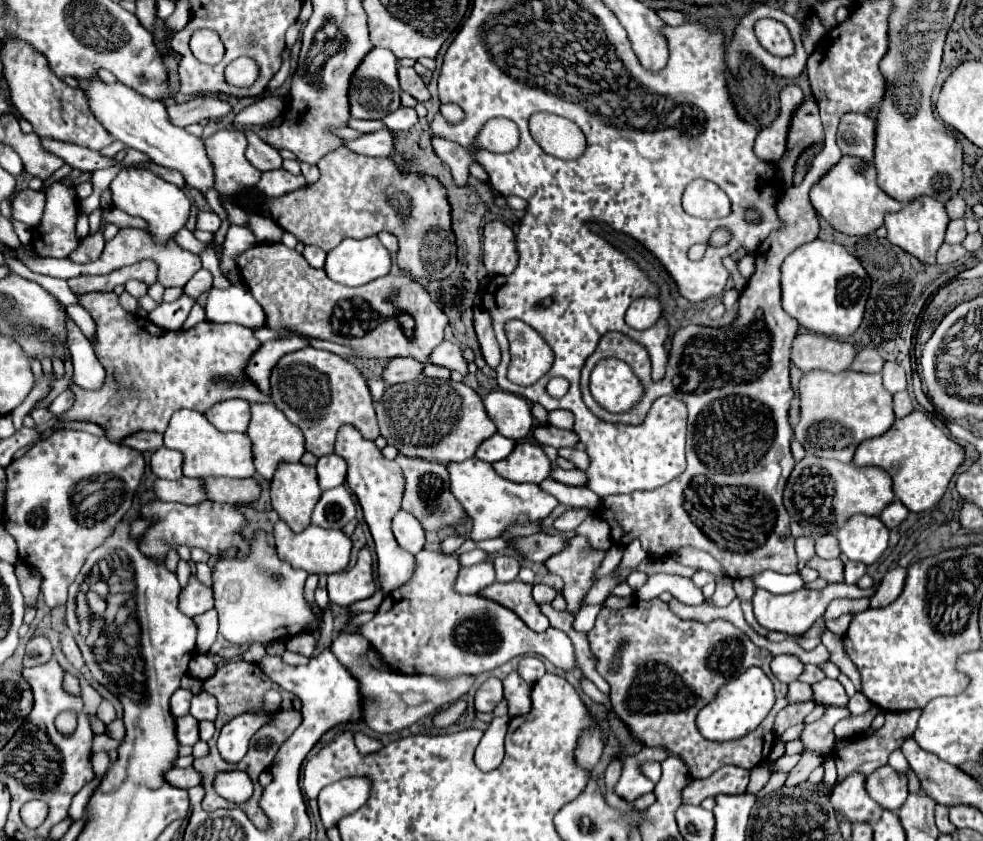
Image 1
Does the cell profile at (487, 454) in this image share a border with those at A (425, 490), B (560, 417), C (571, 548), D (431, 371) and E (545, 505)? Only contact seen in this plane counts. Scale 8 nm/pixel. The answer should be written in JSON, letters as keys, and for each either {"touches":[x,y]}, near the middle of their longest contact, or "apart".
{"A":"apart","B":"apart","C":"apart","D":"apart","E":{"touches":[482,460]}}

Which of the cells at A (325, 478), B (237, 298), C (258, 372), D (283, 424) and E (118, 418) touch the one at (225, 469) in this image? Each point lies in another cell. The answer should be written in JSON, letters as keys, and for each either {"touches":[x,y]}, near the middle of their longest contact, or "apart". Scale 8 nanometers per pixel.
{"A":"apart","B":"apart","C":"apart","D":{"touches":[251,451]},"E":{"touches":[181,409]}}

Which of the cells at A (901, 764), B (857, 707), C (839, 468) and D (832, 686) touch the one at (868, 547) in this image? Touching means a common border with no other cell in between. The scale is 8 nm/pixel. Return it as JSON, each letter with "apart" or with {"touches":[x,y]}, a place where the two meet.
{"A":"apart","B":"apart","C":{"touches":[853,515]},"D":"apart"}

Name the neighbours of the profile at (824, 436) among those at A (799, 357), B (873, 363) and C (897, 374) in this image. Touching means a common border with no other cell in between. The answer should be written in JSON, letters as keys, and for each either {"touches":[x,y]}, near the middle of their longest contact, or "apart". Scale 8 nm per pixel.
{"A":{"touches":[827,371]},"B":{"touches":[864,372]},"C":{"touches":[883,385]}}

